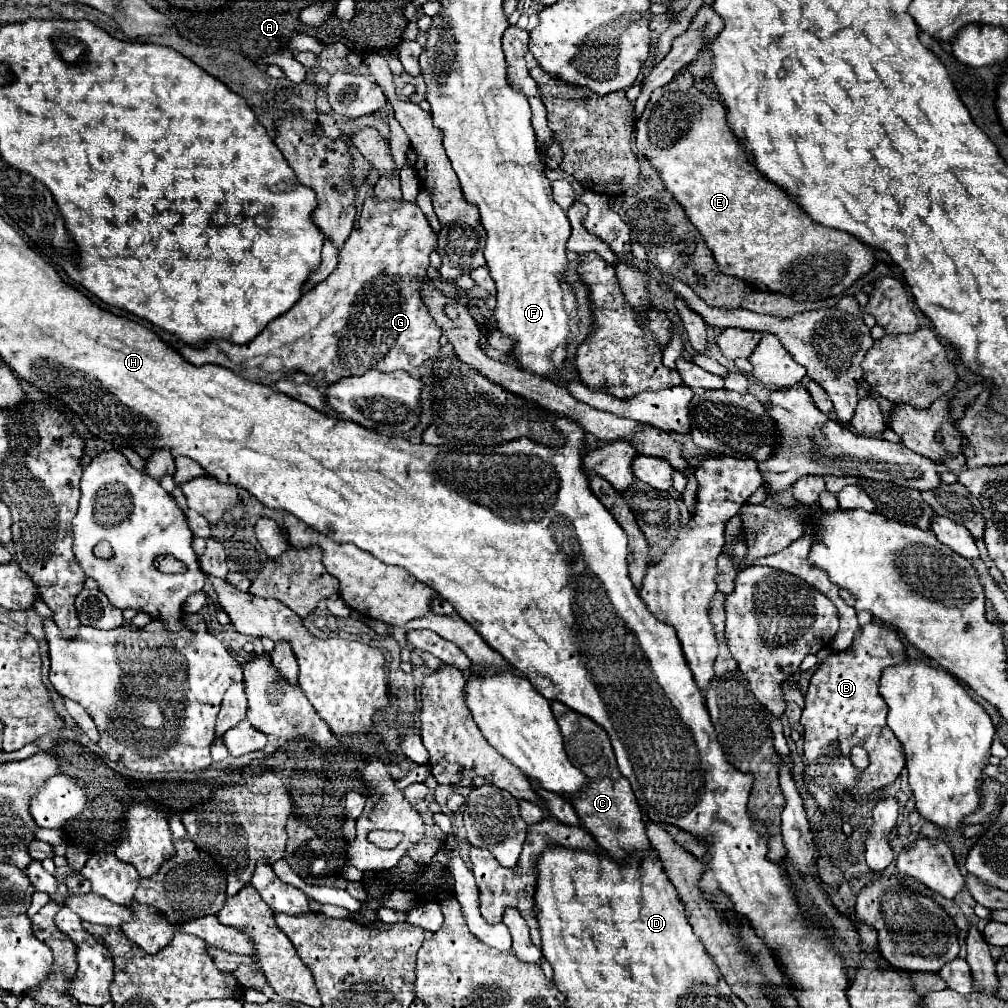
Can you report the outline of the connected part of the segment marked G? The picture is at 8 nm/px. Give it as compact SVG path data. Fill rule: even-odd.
M369 197L363 203L357 229L351 231L345 247L339 251L337 269L325 281L313 287L313 291L307 291L285 315L269 323L269 327L265 327L261 335L257 335L247 345L233 345L229 341L207 341L199 349L193 349L191 345L177 345L177 351L193 365L215 363L235 373L245 373L247 377L249 371L253 371L253 381L257 381L257 375L273 375L273 379L269 379L269 385L277 379L289 377L297 369L305 371L311 377L311 385L317 389L329 387L343 377L363 375L369 369L401 369L411 373L423 363L437 359L441 353L441 329L435 325L427 307L419 299L419 279L425 277L429 253L435 245L437 235L417 205L405 201L377 201ZM253 357L279 357L281 361L249 361Z

